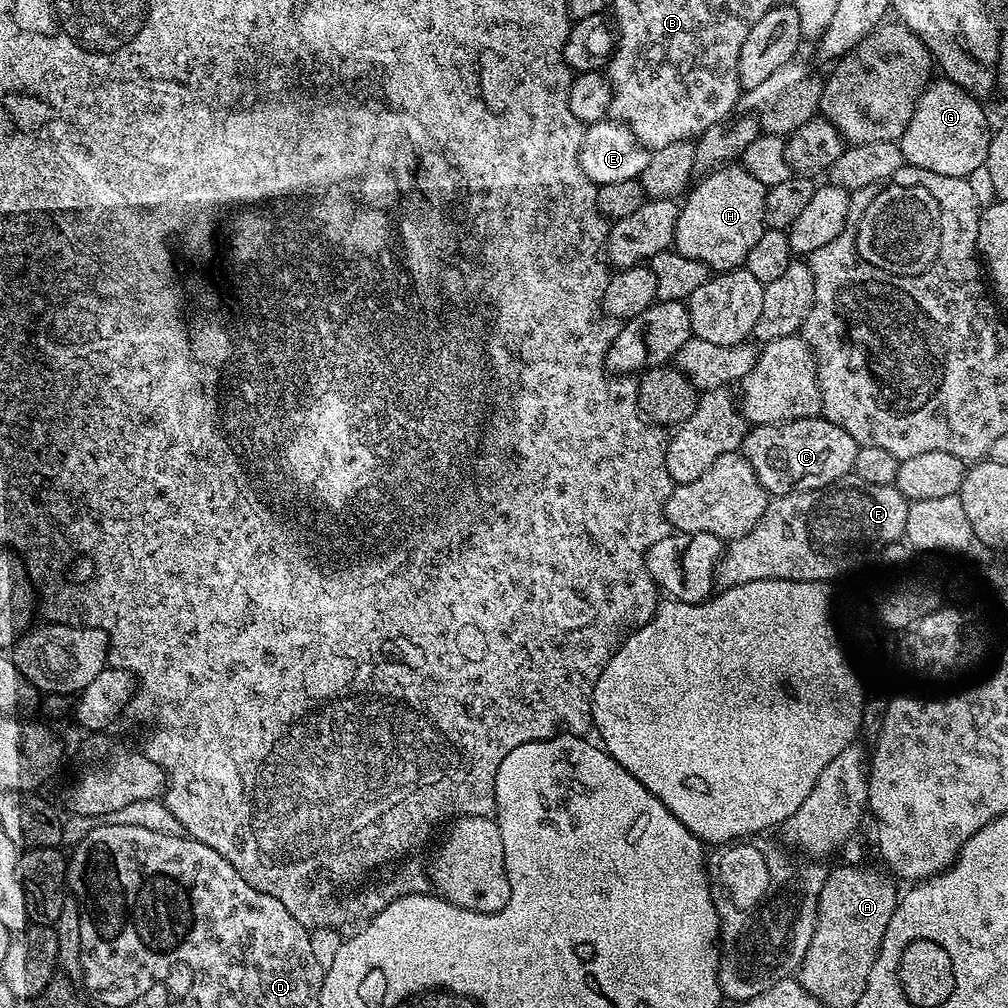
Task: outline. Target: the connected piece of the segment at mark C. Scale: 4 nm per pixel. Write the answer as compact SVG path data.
M805 416L802 420L785 420L783 424L758 424L755 425L744 436L742 455L748 461L749 466L756 470L756 477L760 483L768 486L771 480L781 476L788 480L787 487L792 490L803 490L813 486L825 488L836 480L843 480L854 469L854 458L856 457L857 443L846 430L842 430L836 424L820 416Z

